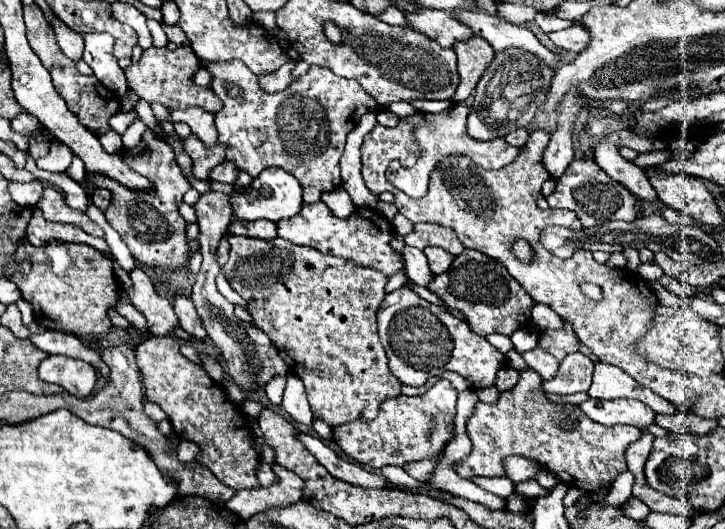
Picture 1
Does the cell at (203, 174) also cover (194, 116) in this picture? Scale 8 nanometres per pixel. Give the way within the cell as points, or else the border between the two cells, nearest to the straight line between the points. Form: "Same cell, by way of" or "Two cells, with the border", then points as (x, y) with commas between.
Two cells, with the border (192, 132), (201, 141), (203, 141), (203, 143), (206, 144), (206, 146), (213, 146), (218, 142)

